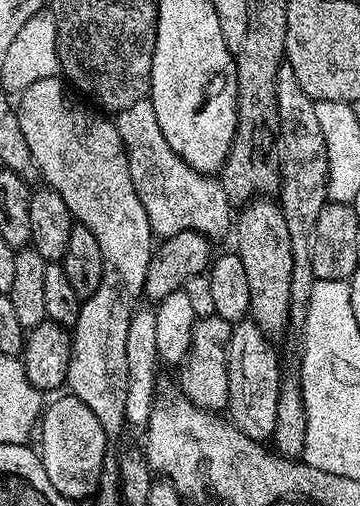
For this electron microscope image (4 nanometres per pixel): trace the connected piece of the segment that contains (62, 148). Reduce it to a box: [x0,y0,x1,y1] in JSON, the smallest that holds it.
[16,76,156,442]

